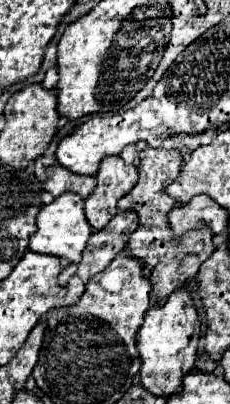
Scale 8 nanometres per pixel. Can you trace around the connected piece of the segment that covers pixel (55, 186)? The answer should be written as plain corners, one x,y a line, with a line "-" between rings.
53,164
45,168
45,174
47,174
47,180
43,182
43,186
53,196
59,196
61,192
77,192
79,196
85,198
95,188
93,176
77,176
75,172
61,168
61,164

